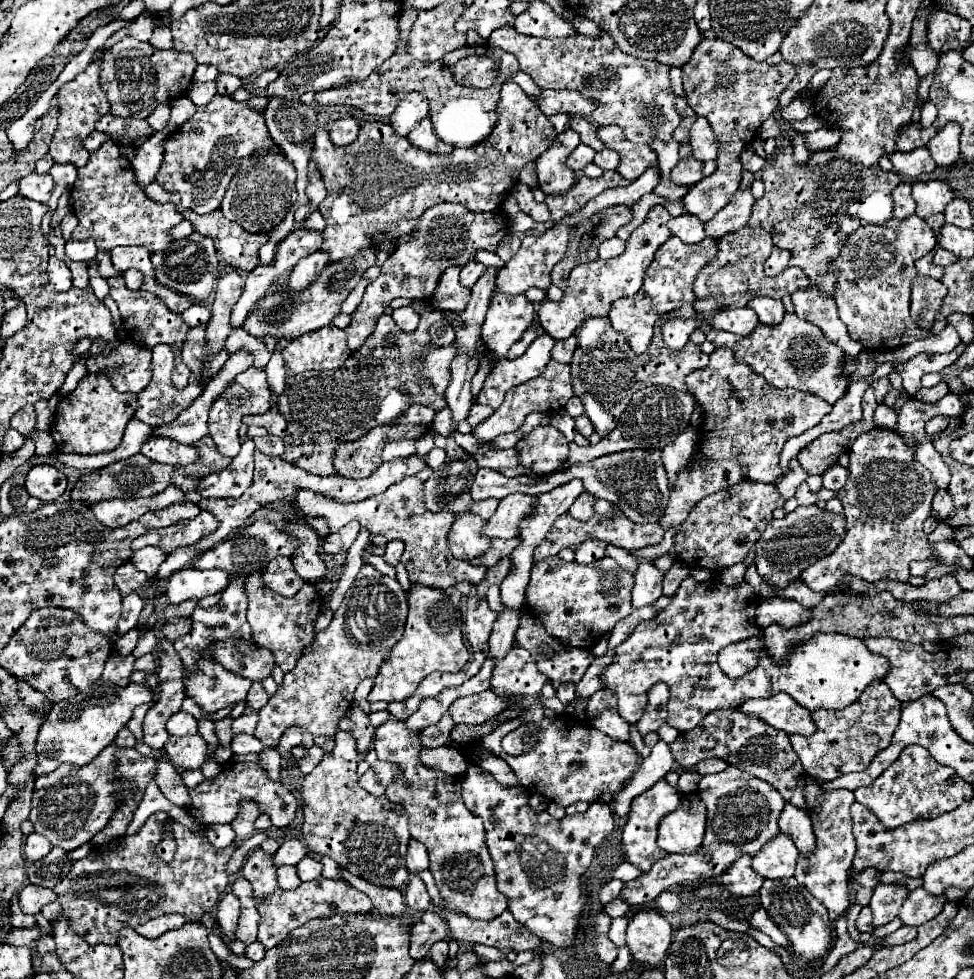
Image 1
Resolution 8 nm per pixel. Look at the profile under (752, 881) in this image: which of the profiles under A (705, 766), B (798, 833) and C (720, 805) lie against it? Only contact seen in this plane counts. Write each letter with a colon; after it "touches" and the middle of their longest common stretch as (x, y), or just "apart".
A: apart
B: apart
C: touches (732, 862)

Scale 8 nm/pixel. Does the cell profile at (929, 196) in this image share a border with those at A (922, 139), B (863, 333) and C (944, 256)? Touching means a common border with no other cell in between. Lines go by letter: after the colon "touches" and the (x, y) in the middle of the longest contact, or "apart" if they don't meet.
A: apart
B: touches (920, 216)
C: apart

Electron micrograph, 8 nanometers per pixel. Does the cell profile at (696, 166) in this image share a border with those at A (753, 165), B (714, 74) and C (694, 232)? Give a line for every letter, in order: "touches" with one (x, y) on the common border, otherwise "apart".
A: apart
B: touches (697, 181)
C: apart

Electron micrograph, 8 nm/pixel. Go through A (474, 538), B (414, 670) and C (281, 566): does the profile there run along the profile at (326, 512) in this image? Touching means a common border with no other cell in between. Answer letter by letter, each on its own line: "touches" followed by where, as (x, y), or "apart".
A: touches (448, 546)
B: touches (429, 586)
C: apart

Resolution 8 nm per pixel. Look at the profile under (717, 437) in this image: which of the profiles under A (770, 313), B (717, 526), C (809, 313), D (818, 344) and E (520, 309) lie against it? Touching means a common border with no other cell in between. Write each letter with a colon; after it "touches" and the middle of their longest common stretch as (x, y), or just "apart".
A: apart
B: touches (710, 494)
C: apart
D: touches (769, 382)
E: apart

